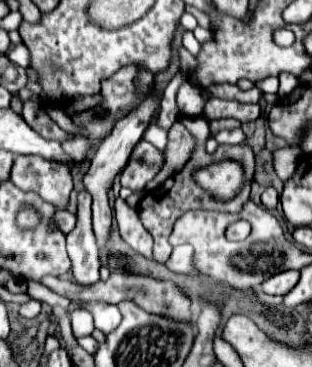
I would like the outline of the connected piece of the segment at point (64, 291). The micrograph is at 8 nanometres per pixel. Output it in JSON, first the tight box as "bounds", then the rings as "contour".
{"bounds":[40,273,190,323],"contour":[[[112,273],[108,281],[98,281],[94,285],[78,285],[78,283],[70,283],[64,279],[56,279],[56,277],[42,277],[40,279],[42,285],[46,285],[48,289],[56,291],[58,295],[64,295],[68,299],[76,299],[76,301],[104,301],[104,303],[120,303],[120,301],[134,301],[136,305],[140,305],[144,311],[148,313],[156,313],[156,315],[166,315],[172,317],[176,321],[188,321],[190,323],[190,299],[184,291],[180,291],[174,283],[170,281],[156,281],[150,277],[142,277],[142,275],[126,275],[126,273]]]}

